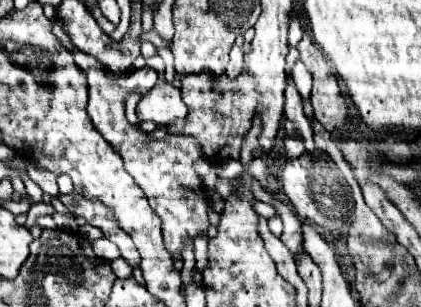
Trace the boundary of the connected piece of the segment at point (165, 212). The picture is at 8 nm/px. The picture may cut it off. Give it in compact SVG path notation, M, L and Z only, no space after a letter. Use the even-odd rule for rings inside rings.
M76 53L76 63L84 69L88 79L88 113L94 127L114 145L114 151L122 157L124 169L134 178L136 184L144 191L152 205L152 209L162 219L162 237L164 245L172 255L180 255L186 241L194 239L200 233L208 231L208 211L210 201L206 187L188 187L188 179L200 179L194 171L194 163L202 159L202 149L194 143L176 143L176 137L170 135L166 139L152 139L136 125L130 125L126 119L124 103L130 93L145 95L158 81L158 73L150 67L142 67L129 77L114 77L114 73L106 73L94 57L86 53ZM156 169L162 169L158 175Z

